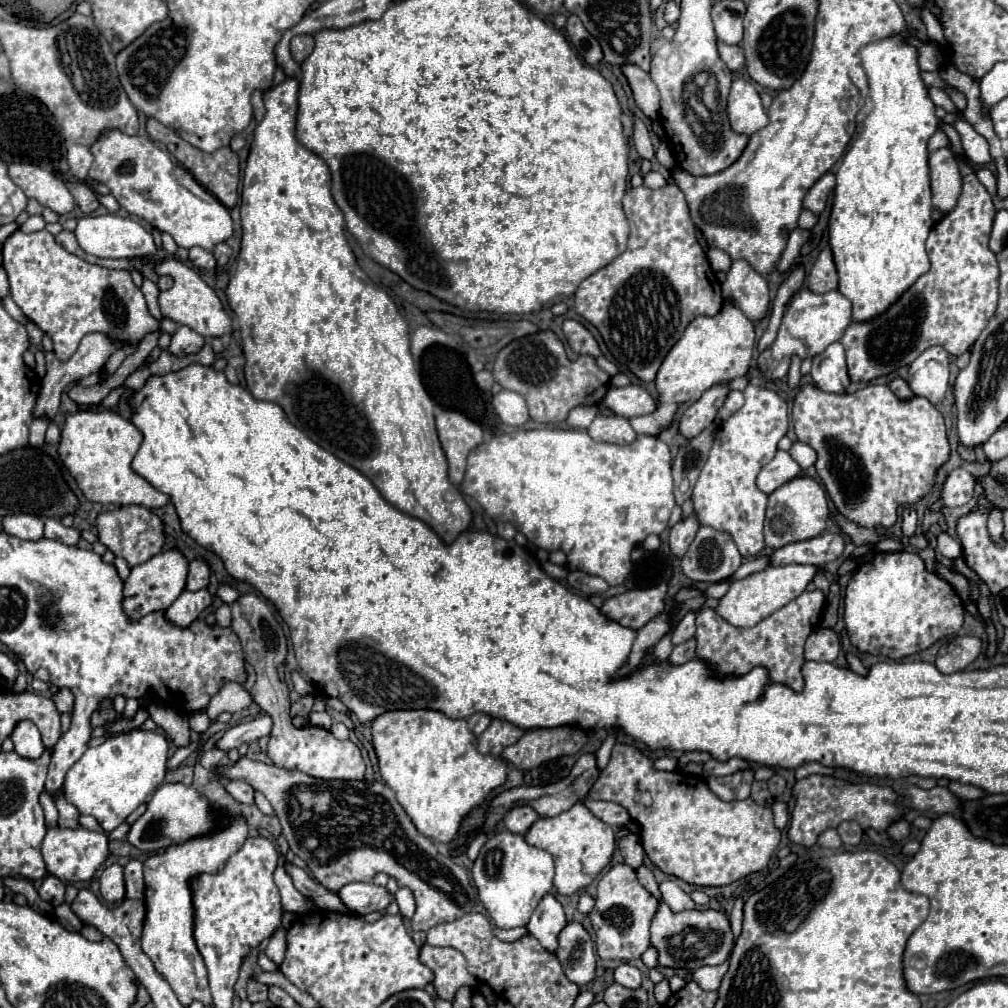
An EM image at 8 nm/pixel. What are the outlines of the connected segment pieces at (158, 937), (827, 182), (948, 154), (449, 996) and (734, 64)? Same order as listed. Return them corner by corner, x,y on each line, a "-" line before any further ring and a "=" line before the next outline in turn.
231,816
231,822
217,826
203,836
189,838
181,844
171,844
161,854
153,854
143,862
145,872
145,924
143,924
143,952
155,964
155,970
169,982
183,1006
193,1000
201,1000
205,1006
211,1004
207,970
203,958
193,940
193,904
189,878
201,872
217,872
225,860
237,852
247,838
245,816
=
833,174
821,176
813,184
813,188
807,192
807,196
803,200
803,208
809,210
809,212
813,212
815,216
819,216
823,212
825,204
827,204
827,198
829,198
829,192
831,192
833,186
835,186
835,176
=
941,148
929,154
929,174
931,174
931,192
933,206
949,212
955,208
955,196
959,196
961,174
955,162
955,154
949,148
=
431,944
421,946
419,960
433,972
433,986
441,1000
453,1002
461,986
477,988
479,982
467,970
465,956
455,948
439,948
=
719,42
719,56
721,60
729,66
729,70
739,70
745,62
745,54
743,54
743,48
737,44
737,46
729,46
729,44
723,44

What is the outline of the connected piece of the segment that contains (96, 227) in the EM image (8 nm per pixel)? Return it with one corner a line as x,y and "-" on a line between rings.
105,214
105,216
83,216
77,222
75,228
75,236
79,246
93,256
99,258
137,258
137,256
151,256
157,252
155,244
153,244
153,236
135,220
131,218
123,218
117,214

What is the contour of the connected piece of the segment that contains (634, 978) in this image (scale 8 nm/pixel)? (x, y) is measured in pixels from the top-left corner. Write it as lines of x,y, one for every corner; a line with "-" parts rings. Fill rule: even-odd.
623,962
621,966
615,968
615,982
623,984
625,988
639,988
641,986
641,972
635,966

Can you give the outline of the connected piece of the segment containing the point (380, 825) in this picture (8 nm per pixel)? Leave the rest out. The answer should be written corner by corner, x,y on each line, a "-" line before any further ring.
245,756
239,758
235,764
215,768
215,774
221,778
229,776
229,780
243,780
251,784
255,790
259,790
261,794
265,794
265,798
271,802
271,806
277,812
277,818
283,828
283,836
287,838
291,850
309,864
315,880
321,882
331,892
339,892
343,886
351,882
371,882
375,874
385,872
389,876
395,876
399,886
407,886
415,894
417,916
413,916
413,930
427,932
437,924
453,922
471,912
475,890
469,884
469,876
449,856
439,854
435,844
415,828
407,812
397,802
395,792
391,792
387,784
365,782
365,780
323,782
299,770
285,770
275,764
249,760

